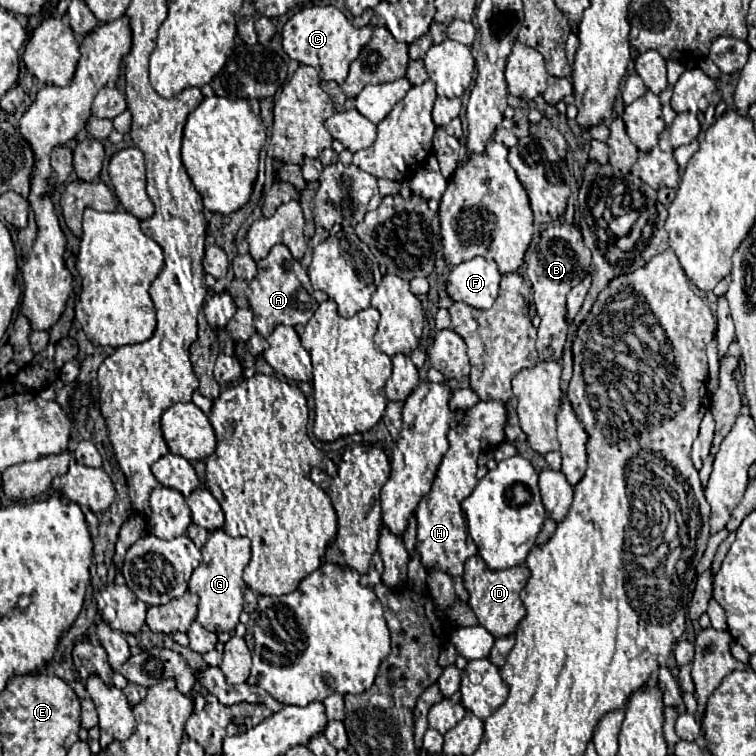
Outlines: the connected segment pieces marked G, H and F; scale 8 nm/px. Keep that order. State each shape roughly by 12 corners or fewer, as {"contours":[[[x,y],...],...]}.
{"contours":[[[214,530],[188,590],[212,632],[238,626],[250,540]],[[478,402],[416,508],[426,568],[458,576],[478,552],[462,502],[480,452],[504,442],[506,404]],[[476,256],[452,268],[448,296],[490,308],[500,272]]]}

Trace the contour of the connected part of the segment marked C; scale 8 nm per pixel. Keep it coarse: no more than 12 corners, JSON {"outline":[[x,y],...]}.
{"outline":[[304,6],[284,24],[292,60],[342,84],[372,26],[336,6]]}

